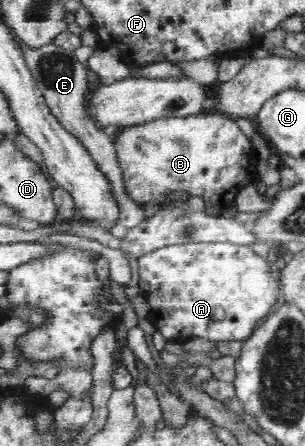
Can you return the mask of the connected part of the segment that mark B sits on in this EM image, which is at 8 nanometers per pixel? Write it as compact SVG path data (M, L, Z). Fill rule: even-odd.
M210 107L188 117L155 118L120 128L114 147L118 165L121 167L121 184L125 189L125 196L141 209L147 202L154 202L156 208L160 208L171 192L187 192L189 196L201 196L205 201L205 208L224 211L234 206L239 190L260 179L257 173L258 158L251 139L240 129L236 119L224 111Z

